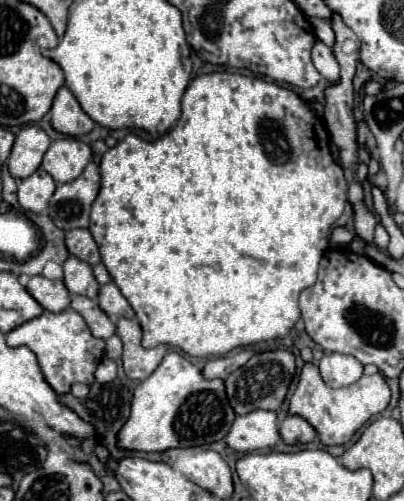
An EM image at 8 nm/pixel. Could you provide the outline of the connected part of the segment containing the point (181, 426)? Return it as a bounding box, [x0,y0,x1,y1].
[118,351,236,453]

